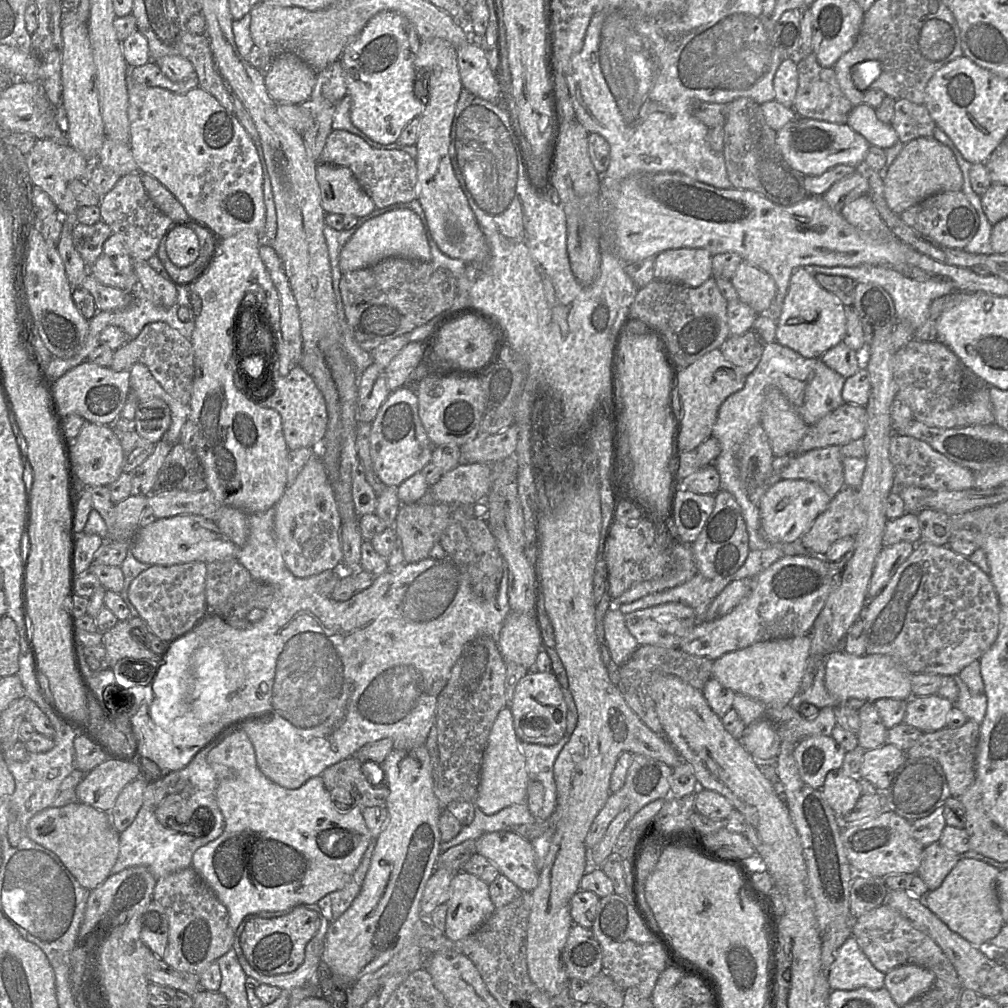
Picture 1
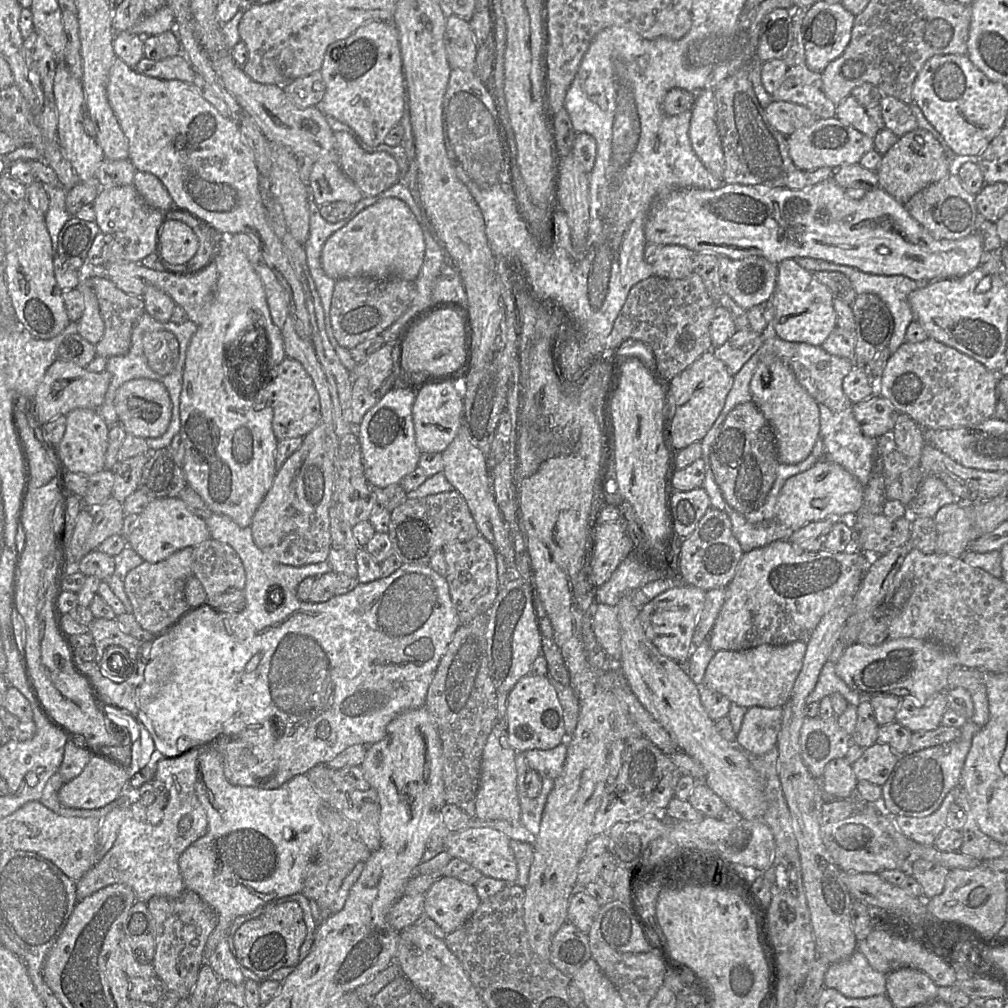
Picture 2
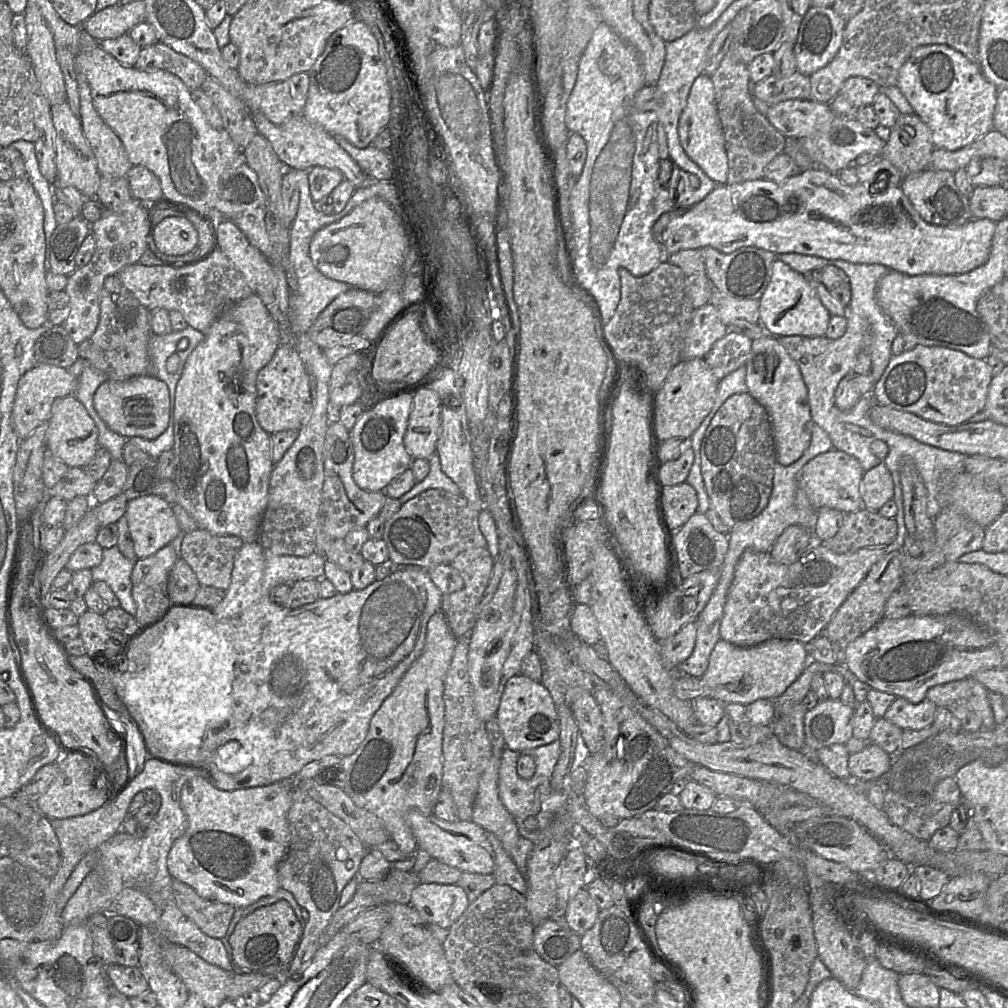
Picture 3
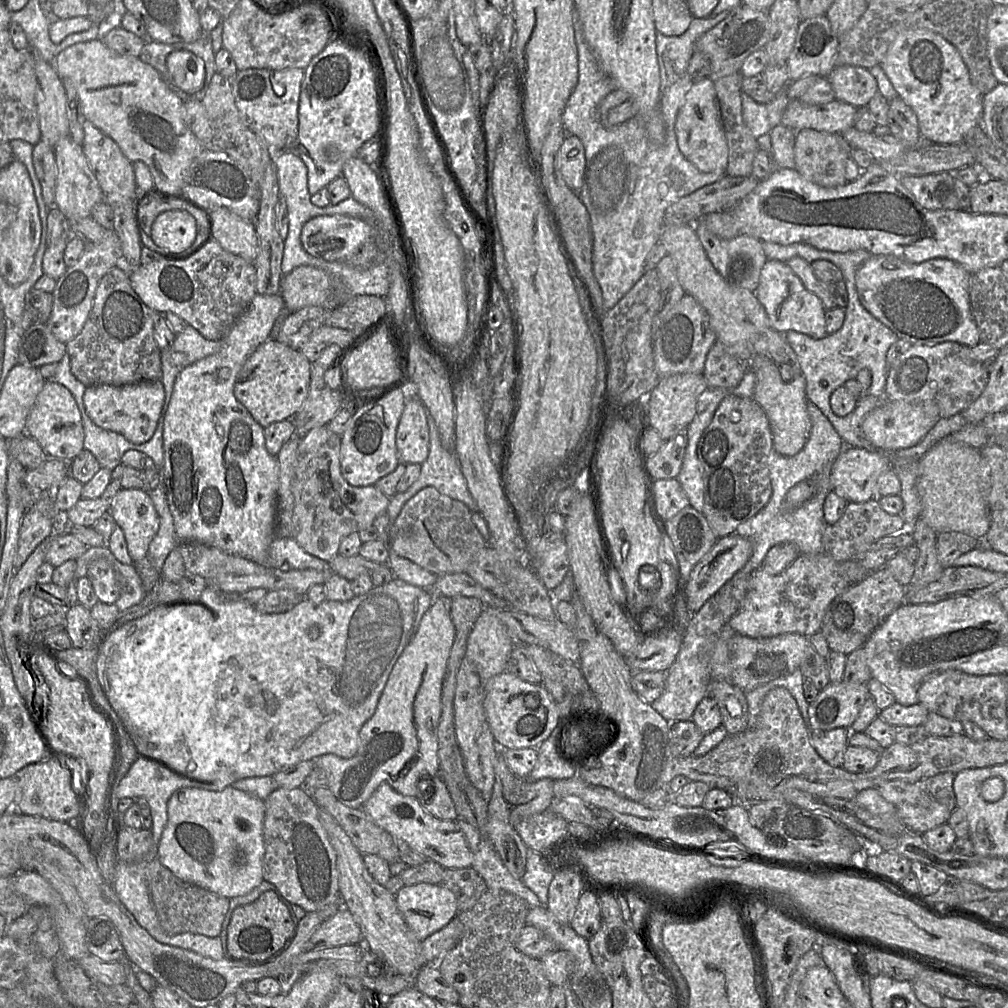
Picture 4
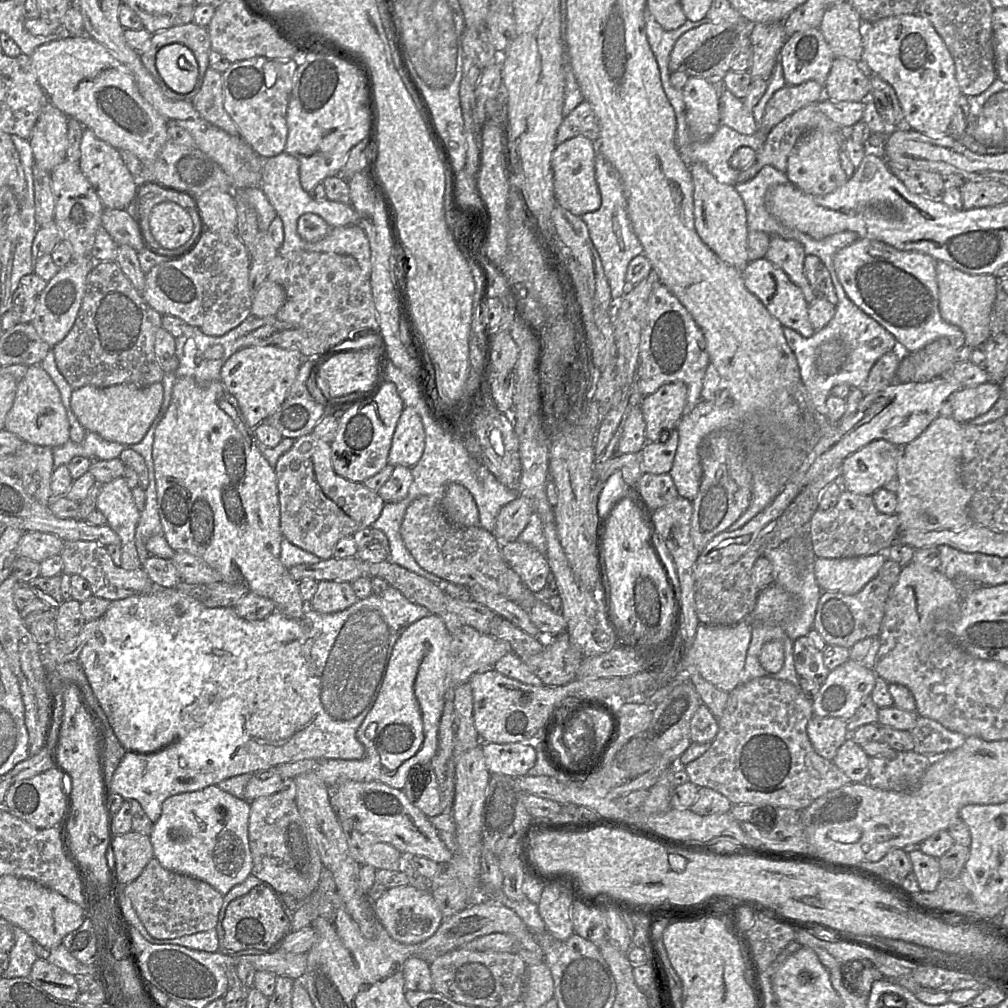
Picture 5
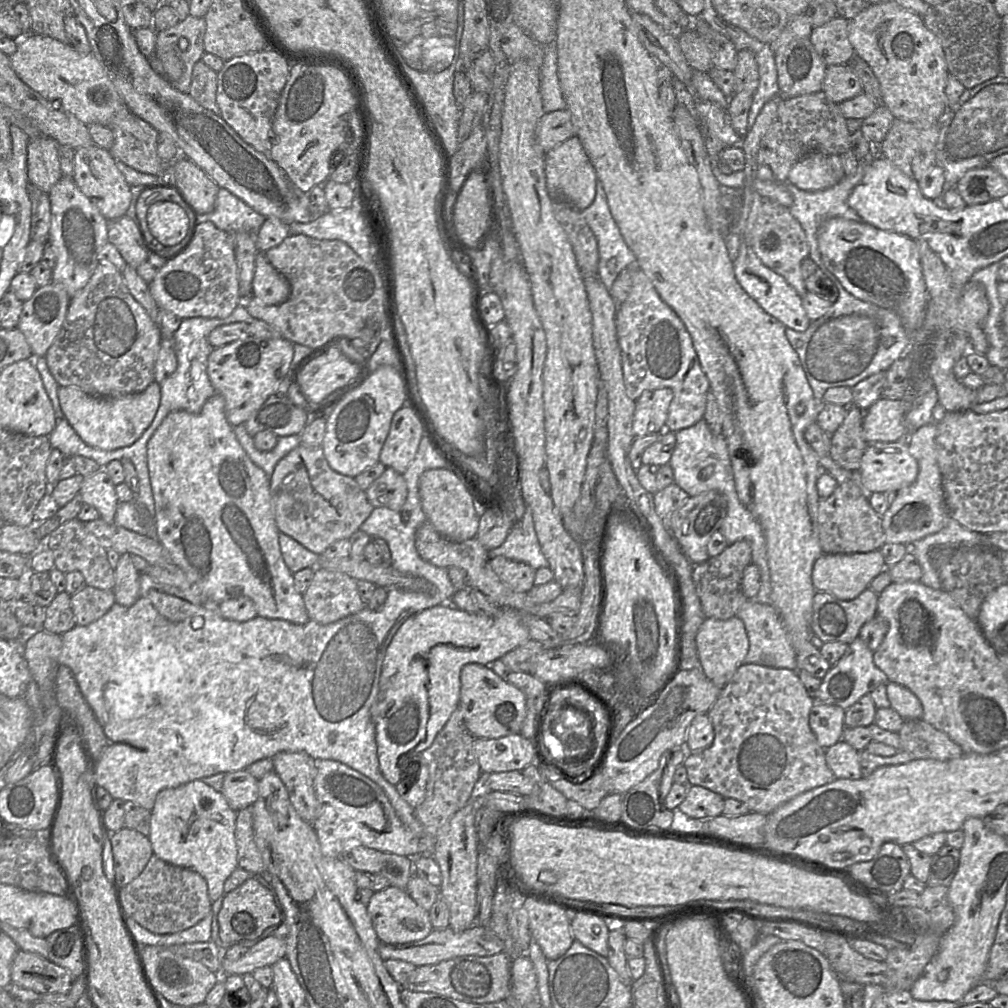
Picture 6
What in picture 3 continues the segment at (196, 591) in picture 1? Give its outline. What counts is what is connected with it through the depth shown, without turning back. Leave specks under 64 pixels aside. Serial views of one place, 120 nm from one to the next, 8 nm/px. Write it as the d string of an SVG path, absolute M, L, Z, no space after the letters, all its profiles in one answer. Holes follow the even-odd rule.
M167 545L147 558L136 560L131 574L132 597L136 604L135 620L141 629L157 623L172 606L167 584L169 572L178 558L174 547Z

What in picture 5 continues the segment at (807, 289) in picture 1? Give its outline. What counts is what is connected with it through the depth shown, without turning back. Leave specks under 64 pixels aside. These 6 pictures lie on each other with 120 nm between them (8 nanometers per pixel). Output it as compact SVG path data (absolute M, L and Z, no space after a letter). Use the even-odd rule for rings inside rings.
M765 258L750 261L741 272L746 288L754 294L783 327L789 327L804 337L811 337L815 330L809 320L808 305L802 290L788 275Z

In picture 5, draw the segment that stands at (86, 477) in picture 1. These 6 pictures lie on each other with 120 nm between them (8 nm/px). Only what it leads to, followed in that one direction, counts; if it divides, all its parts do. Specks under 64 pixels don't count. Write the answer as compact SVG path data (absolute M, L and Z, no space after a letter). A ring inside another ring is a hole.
M40 364L28 366L25 375L18 380L14 402L6 415L4 429L25 442L51 448L70 440L69 421L59 389Z

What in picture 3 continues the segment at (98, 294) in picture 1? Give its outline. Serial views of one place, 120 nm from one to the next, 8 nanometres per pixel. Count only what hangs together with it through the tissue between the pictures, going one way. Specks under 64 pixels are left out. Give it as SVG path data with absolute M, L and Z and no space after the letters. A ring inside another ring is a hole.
M117 274L108 276L100 296L98 326L89 338L78 344L79 358L103 372L108 380L150 375L148 342L153 333L150 320L150 310L123 286Z

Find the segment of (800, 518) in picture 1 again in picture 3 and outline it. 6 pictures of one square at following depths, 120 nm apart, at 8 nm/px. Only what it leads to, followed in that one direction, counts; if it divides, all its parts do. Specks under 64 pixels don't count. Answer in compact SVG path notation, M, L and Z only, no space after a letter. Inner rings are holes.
M836 449L822 453L809 461L799 472L797 483L811 505L817 509L829 507L844 514L863 507L862 479L864 470L854 456Z

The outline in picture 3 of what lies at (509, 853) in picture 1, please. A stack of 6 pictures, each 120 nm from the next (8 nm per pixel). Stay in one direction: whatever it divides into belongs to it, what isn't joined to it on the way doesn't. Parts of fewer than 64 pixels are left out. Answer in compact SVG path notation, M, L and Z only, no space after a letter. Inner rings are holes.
M415 809L408 812L407 820L417 840L418 848L428 852L432 859L439 860L462 872L493 874L495 862L486 831L473 821L450 823L434 815L424 815Z

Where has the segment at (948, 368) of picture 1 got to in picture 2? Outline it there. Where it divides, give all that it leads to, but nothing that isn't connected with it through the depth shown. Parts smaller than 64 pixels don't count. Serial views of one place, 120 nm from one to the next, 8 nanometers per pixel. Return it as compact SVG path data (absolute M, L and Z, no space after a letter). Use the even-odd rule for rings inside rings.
M928 338L922 342L909 343L904 342L900 347L890 355L883 373L876 385L876 394L886 399L892 407L899 413L904 413L910 416L919 426L922 428L929 429L961 429L976 426L987 419L994 416L996 406L998 403L997 396L997 384L998 384L998 373L988 370L983 364L965 355L958 350L949 347L933 338Z

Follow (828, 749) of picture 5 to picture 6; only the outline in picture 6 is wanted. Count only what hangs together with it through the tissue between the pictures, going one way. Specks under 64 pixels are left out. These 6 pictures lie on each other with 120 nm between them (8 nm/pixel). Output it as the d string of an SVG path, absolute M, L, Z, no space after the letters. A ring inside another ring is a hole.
M815 701L809 714L809 726L818 744L827 749L842 739L845 729L843 708Z

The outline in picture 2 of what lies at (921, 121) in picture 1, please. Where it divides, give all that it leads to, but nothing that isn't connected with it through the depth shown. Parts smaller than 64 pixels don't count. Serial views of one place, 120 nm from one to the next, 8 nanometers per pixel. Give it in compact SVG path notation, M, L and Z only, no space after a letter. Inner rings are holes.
M884 96L880 101L885 128L897 137L918 128L917 120L909 105L890 96Z

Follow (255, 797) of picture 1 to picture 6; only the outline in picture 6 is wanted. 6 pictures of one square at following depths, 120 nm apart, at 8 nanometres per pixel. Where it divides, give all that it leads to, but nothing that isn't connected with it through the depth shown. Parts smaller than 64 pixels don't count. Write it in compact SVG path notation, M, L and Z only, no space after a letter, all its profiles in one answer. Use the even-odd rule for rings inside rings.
M202 780L160 791L151 810L149 840L154 854L169 864L192 869L203 876L212 903L222 895L225 881L239 867L235 838L237 814L221 792Z

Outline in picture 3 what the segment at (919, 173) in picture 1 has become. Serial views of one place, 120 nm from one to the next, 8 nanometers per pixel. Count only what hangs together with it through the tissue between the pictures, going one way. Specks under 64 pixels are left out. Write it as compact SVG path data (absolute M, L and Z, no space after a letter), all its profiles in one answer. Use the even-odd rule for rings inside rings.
M900 113L894 126L890 128L890 137L880 157L891 162L903 176L906 176L929 169L934 149L932 133L923 120L916 113L910 115Z

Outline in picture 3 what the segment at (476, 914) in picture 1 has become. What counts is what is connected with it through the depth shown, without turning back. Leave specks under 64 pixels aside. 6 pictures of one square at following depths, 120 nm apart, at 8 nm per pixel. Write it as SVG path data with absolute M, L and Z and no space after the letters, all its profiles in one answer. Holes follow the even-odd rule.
M420 883L409 905L428 923L450 927L470 905L465 891L456 884Z

